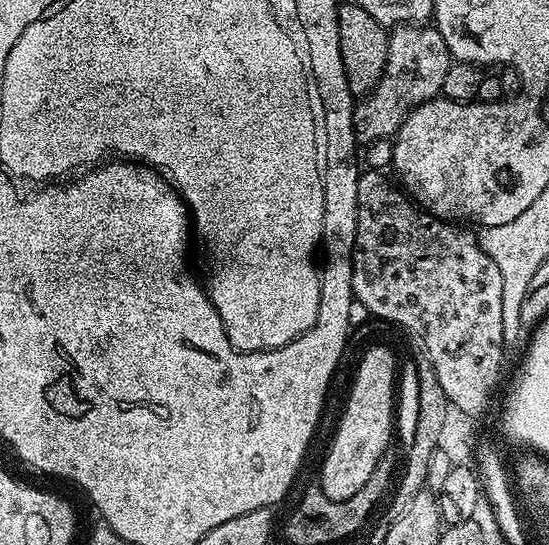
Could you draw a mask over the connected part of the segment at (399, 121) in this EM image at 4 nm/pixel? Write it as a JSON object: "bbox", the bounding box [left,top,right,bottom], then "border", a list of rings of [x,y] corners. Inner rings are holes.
{"bbox":[353,24,451,146],"border":[[[402,24],[389,32],[387,66],[375,90],[353,109],[355,138],[358,145],[368,146],[380,140],[393,140],[409,113],[419,104],[442,95],[443,78],[451,63],[449,44],[436,27]]]}

